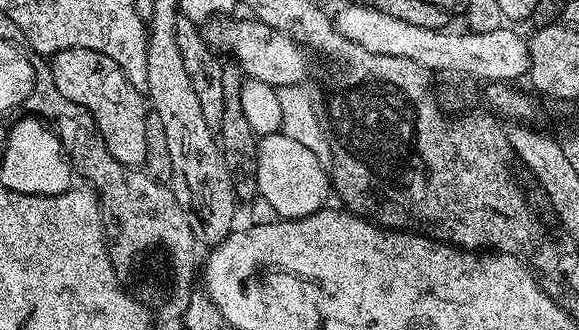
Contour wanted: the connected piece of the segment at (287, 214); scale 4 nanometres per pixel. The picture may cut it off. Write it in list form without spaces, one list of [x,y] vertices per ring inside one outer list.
[[[282,133],[259,139],[257,185],[257,194],[273,205],[279,219],[300,219],[324,210],[323,202],[333,191],[324,160],[318,159],[313,149],[305,149],[305,145]]]

